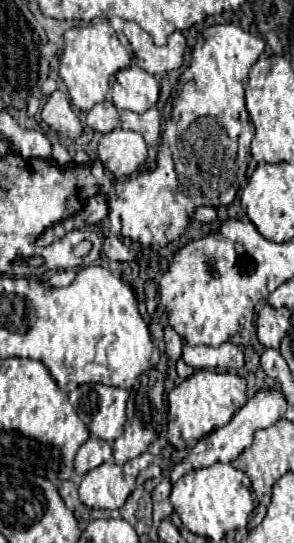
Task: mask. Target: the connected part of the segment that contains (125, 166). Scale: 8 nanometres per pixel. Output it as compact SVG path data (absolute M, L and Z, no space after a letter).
M114 127L98 141L98 159L114 173L114 177L130 175L146 161L144 137L136 131Z

